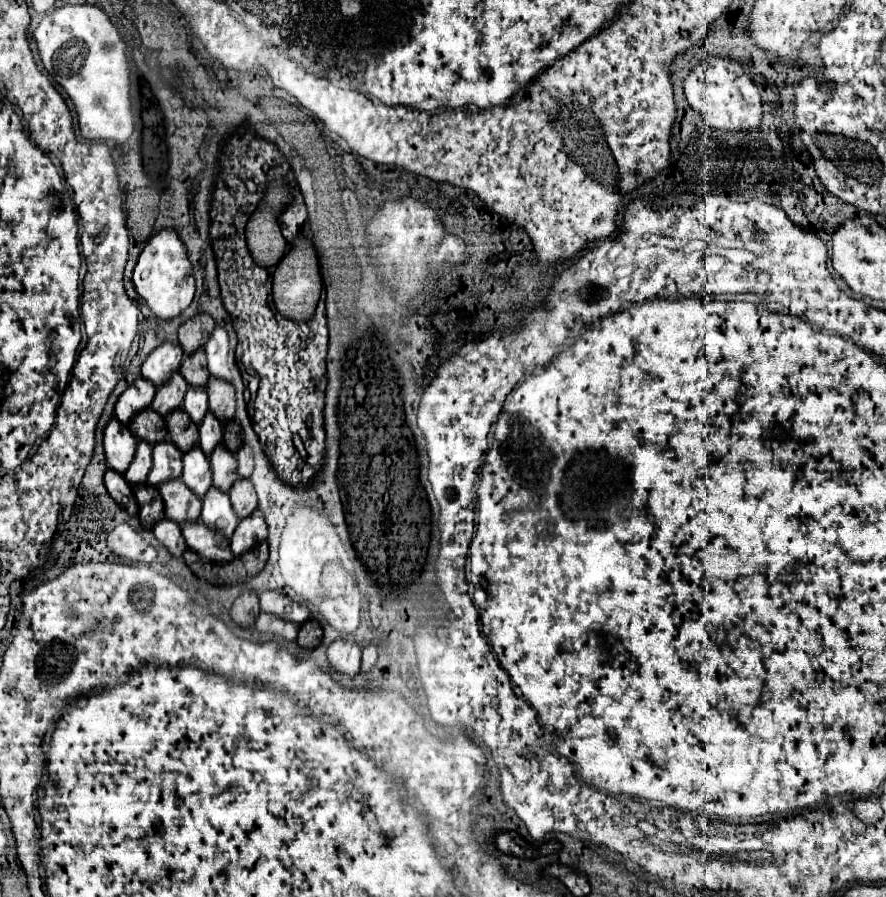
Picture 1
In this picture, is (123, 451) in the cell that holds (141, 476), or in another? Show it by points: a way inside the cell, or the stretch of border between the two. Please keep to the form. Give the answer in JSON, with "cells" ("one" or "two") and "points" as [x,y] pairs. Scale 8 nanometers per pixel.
{"cells":"two","points":[[124,474],[129,469],[129,466],[133,461],[137,449],[138,440]]}

